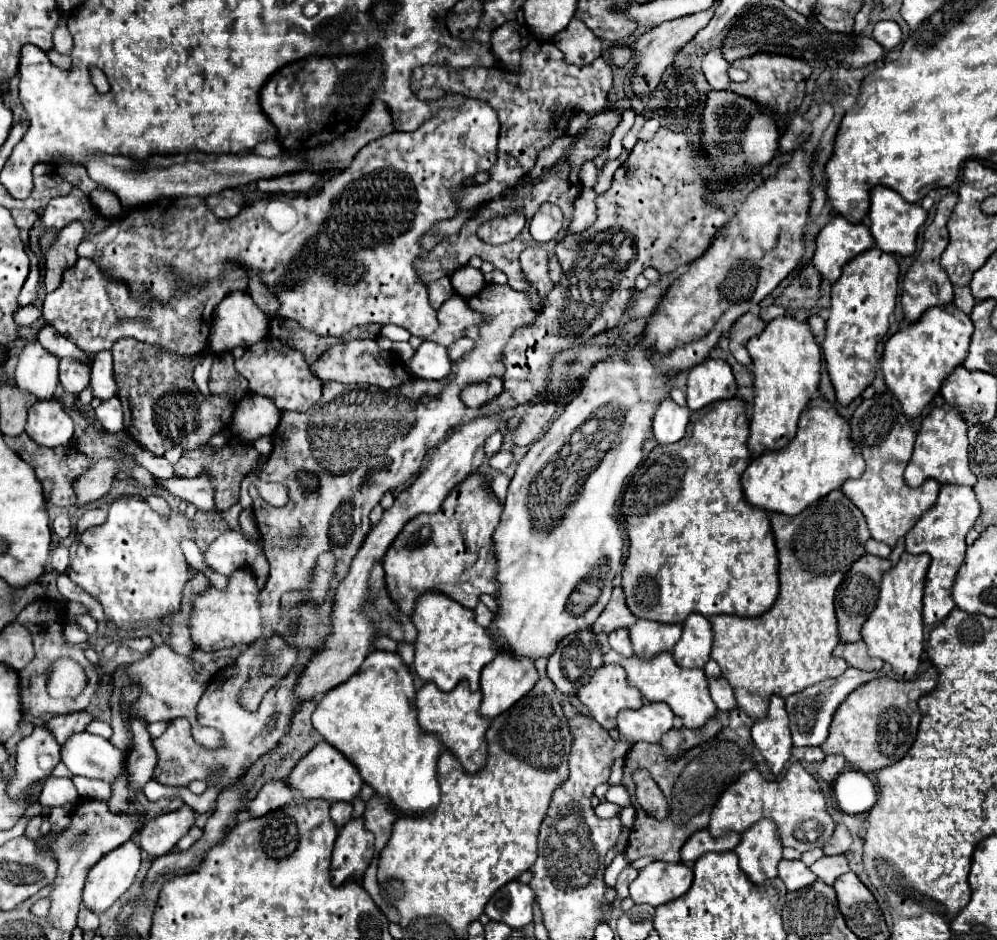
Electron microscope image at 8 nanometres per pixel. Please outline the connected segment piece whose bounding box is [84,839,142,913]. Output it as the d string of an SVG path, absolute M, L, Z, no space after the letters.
M134 839L104 855L88 873L84 905L92 911L106 911L134 881L142 861L142 851Z

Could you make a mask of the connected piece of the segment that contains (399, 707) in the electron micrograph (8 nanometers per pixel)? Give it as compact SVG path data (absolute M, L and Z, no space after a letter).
M372 651L360 669L342 685L328 691L322 701L318 703L316 711L312 713L314 729L332 745L336 747L354 767L358 769L362 781L370 785L382 799L394 805L400 813L414 815L426 813L438 807L440 803L440 787L436 779L436 763L442 751L438 745L438 737L424 733L418 727L418 715L414 707L414 683L408 667L402 663L398 653L384 653Z

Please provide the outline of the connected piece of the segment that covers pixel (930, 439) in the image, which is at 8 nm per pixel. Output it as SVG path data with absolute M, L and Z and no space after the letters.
M938 407L922 421L922 429L916 435L916 445L912 459L906 467L904 481L908 487L920 487L926 479L934 479L938 483L958 483L958 485L976 485L976 475L968 467L968 437L966 423L958 415L958 411Z

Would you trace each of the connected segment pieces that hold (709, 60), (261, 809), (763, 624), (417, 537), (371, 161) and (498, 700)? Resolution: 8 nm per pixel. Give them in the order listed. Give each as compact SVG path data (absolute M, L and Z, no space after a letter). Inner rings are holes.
M710 49L704 55L702 73L712 89L728 89L728 85L730 85L728 67L730 67L730 63L726 63L726 59L722 59L720 49Z
M270 781L250 801L248 813L250 817L262 817L270 811L288 807L292 801L294 801L294 791L290 791L290 787L286 787L282 781Z
M832 491L830 495L822 497L820 501L816 501L796 517L788 517L782 513L770 513L768 517L770 517L770 525L778 549L778 561L780 561L778 565L780 593L776 603L762 617L752 617L752 619L738 617L738 615L710 617L712 633L714 633L714 645L710 657L718 663L722 677L732 685L738 709L742 709L754 721L766 717L766 709L772 695L778 697L794 695L810 685L838 677L848 669L848 663L844 659L832 657L834 647L840 643L836 631L838 621L834 615L834 593L846 571L852 567L852 563L866 553L864 543L866 539L870 539L864 515L842 491Z
M468 475L448 493L438 513L410 519L386 551L382 561L386 589L404 615L412 615L416 597L428 591L438 591L468 609L476 607L482 593L496 595L492 533L500 523L502 505L494 493L484 491L484 483L488 483L484 475Z
M466 99L460 107L446 107L446 109L438 109L428 121L424 121L416 131L412 133L390 133L390 135L384 135L382 139L378 141L372 141L368 143L366 147L362 147L358 151L358 155L354 157L354 161L350 163L350 167L346 167L342 173L330 177L324 187L316 193L316 195L272 195L272 197L264 197L264 199L256 199L252 205L246 205L236 217L232 219L218 219L204 203L204 197L190 197L190 199L176 199L174 203L170 201L160 201L160 203L154 203L154 205L138 205L138 207L130 207L130 211L120 219L120 221L114 221L110 227L106 227L106 231L86 239L80 243L78 247L78 255L80 257L92 257L108 275L116 277L116 279L124 279L130 289L132 289L132 295L140 295L142 289L150 289L150 295L154 299L158 299L160 303L168 303L168 299L172 299L172 295L176 295L178 289L190 289L192 285L204 285L206 279L212 279L212 277L220 277L222 275L222 267L224 267L224 261L238 261L246 267L250 267L252 273L260 273L262 275L262 281L266 283L266 287L278 295L278 301L280 301L280 315L286 317L286 319L294 319L298 321L302 327L318 333L318 335L334 335L334 337L340 337L342 333L350 331L352 327L358 327L358 325L370 325L370 323L380 323L380 325L388 325L388 323L394 323L394 325L402 325L406 327L412 335L416 337L426 337L430 331L434 331L434 327L438 327L438 319L436 319L436 311L430 307L428 303L428 289L426 285L422 285L416 277L416 271L414 271L414 261L418 259L418 255L422 253L420 249L420 237L422 233L426 233L438 219L450 219L458 213L456 205L452 203L450 199L450 193L452 191L460 191L464 187L464 181L466 179L472 179L474 173L478 171L484 171L484 169L490 169L494 165L494 159L496 159L496 145L498 145L498 129L500 129L500 123L498 123L498 115L496 111L486 103L486 101L478 101L478 99ZM346 261L352 261L352 263L360 263L366 267L366 273L362 275L362 279L356 283L356 285L344 285L342 281L336 279L336 271L344 267Z
M498 653L494 661L482 669L480 715L494 719L496 715L504 713L518 699L522 699L536 681L538 671L530 659L516 659L506 653Z

